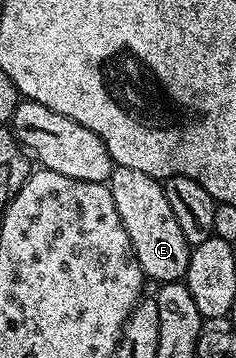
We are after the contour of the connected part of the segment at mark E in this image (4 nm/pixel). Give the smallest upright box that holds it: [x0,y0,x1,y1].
[106,165,190,283]

